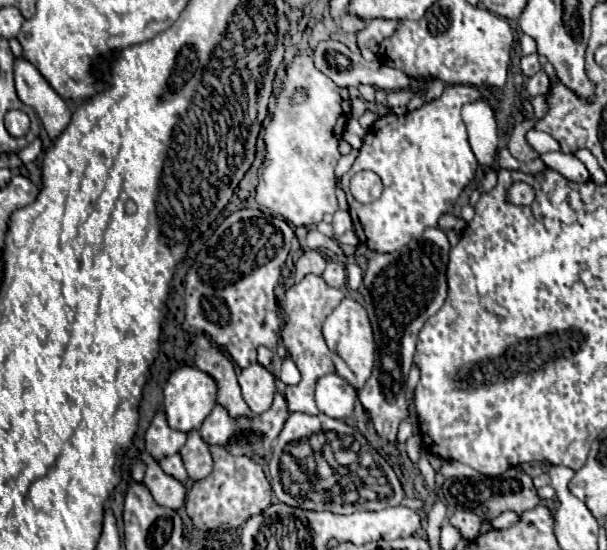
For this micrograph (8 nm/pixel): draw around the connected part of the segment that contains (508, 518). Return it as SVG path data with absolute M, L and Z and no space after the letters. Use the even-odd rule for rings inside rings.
M504 512L504 514L500 514L500 516L492 518L492 520L486 520L486 522L488 522L492 528L508 528L508 526L512 526L516 520L518 520L518 514L514 514L514 512Z

